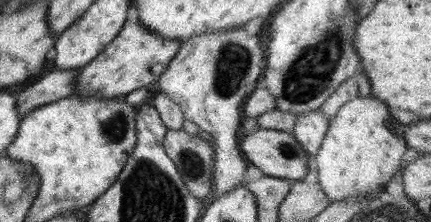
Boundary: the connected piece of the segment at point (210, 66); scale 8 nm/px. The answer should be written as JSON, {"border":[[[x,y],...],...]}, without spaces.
{"border":[[[237,27],[191,37],[190,40],[182,42],[177,55],[171,59],[167,68],[164,68],[163,74],[157,79],[161,94],[179,105],[184,120],[191,120],[191,123],[197,124],[201,131],[205,130],[213,137],[211,144],[214,148],[214,171],[212,172],[214,179],[212,182],[215,184],[216,197],[229,192],[243,181],[243,174],[248,164],[237,143],[236,130],[242,124],[244,102],[255,90],[257,78],[261,76],[266,65],[265,55],[260,49],[257,36],[249,37],[243,27]]]}

